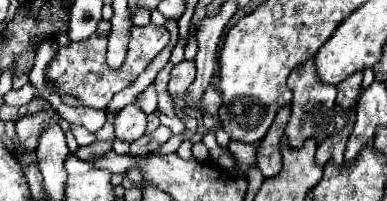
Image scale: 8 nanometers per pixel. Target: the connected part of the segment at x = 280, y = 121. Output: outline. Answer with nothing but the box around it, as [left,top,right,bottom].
[258,105,290,177]

